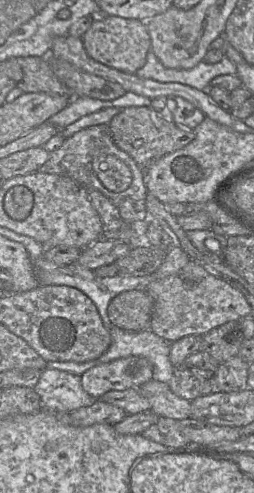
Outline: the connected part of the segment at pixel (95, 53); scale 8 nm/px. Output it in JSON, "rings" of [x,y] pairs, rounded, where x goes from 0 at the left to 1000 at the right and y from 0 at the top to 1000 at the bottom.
{"rings":[[[425,32],[394,43],[366,43],[323,75],[343,110],[378,126],[465,144],[531,150],[575,126],[579,108],[594,101],[594,79],[571,45]]]}

